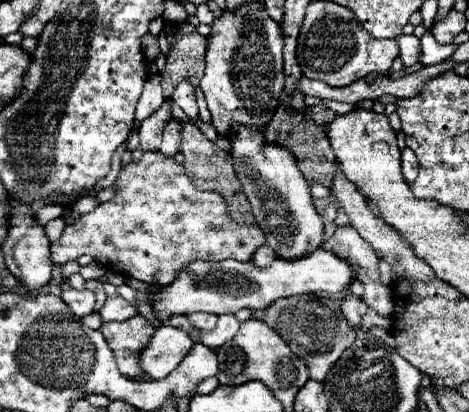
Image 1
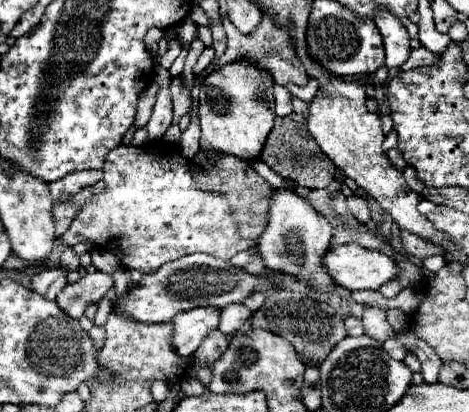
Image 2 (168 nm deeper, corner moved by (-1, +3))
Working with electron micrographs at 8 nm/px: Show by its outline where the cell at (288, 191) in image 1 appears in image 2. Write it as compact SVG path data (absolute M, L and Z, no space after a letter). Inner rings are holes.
M275 190L269 208L269 224L257 238L257 250L269 270L289 274L299 282L309 284L319 292L331 292L337 288L327 268L323 266L323 254L329 250L333 226L321 216L307 198L297 196L293 190Z

